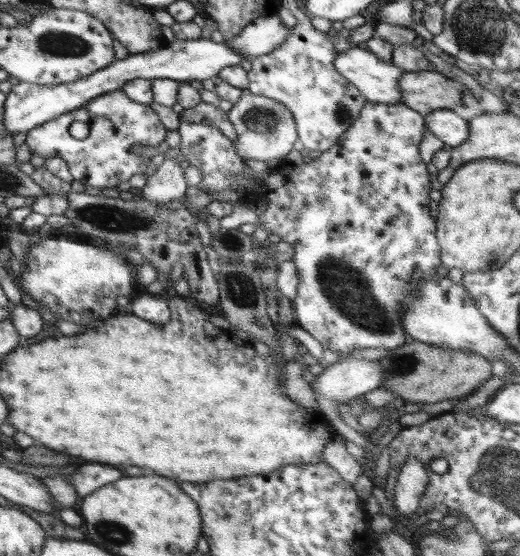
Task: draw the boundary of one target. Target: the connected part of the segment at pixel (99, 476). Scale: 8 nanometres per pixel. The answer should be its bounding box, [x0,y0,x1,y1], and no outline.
[68,463,122,499]

